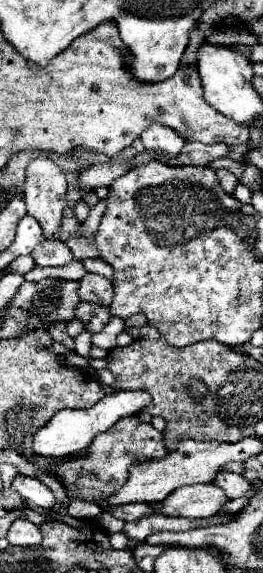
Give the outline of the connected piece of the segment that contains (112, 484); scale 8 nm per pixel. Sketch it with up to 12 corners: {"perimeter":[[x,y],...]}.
{"perimeter":[[139,415],[57,469],[73,497],[115,493],[131,463],[159,459],[163,435]]}

